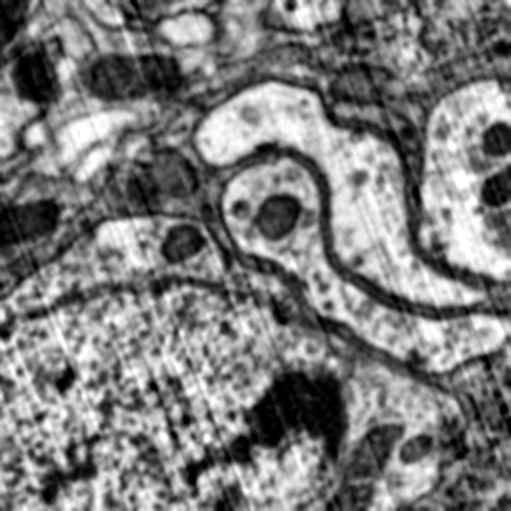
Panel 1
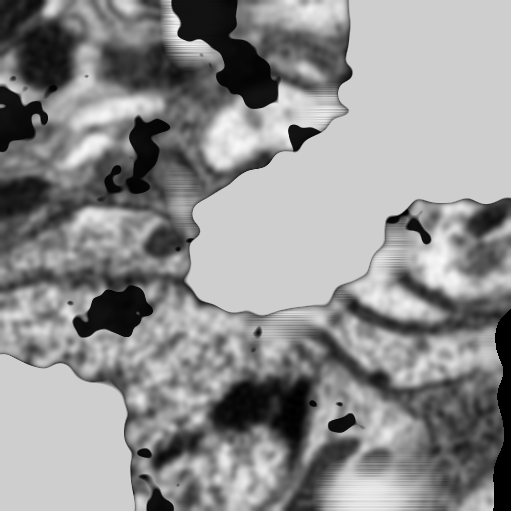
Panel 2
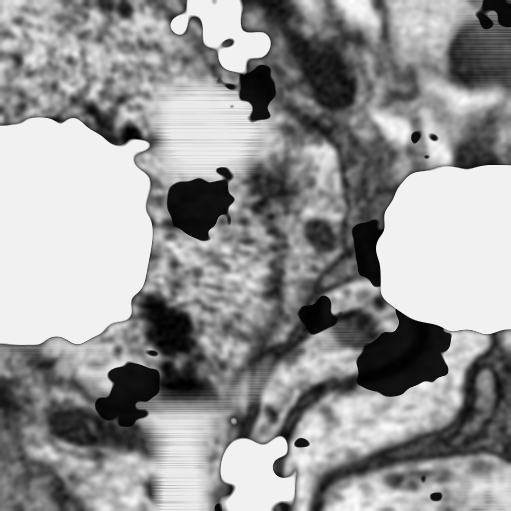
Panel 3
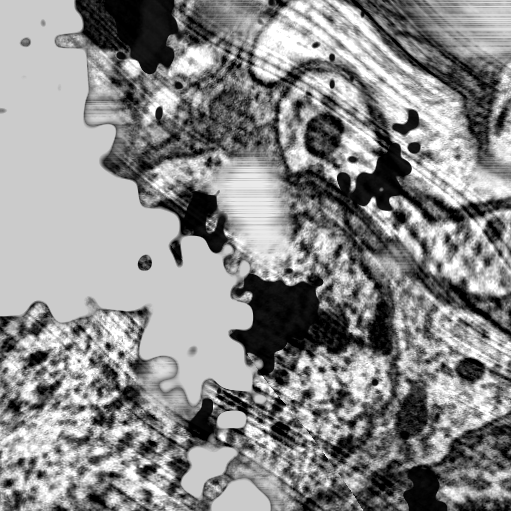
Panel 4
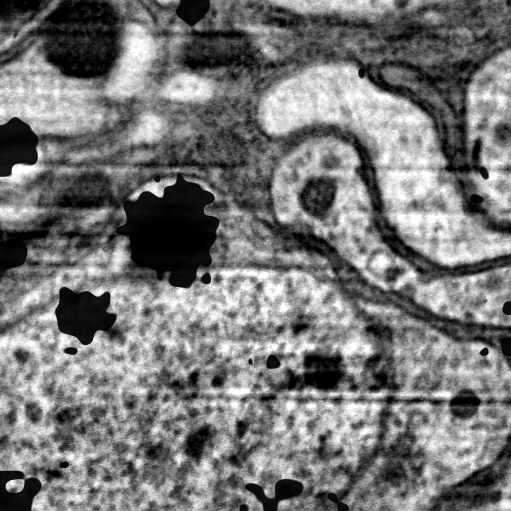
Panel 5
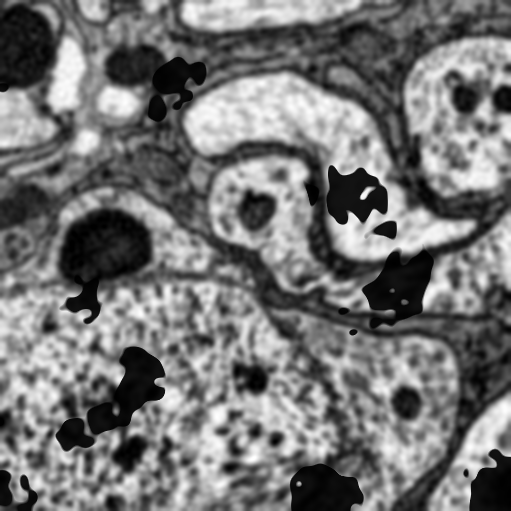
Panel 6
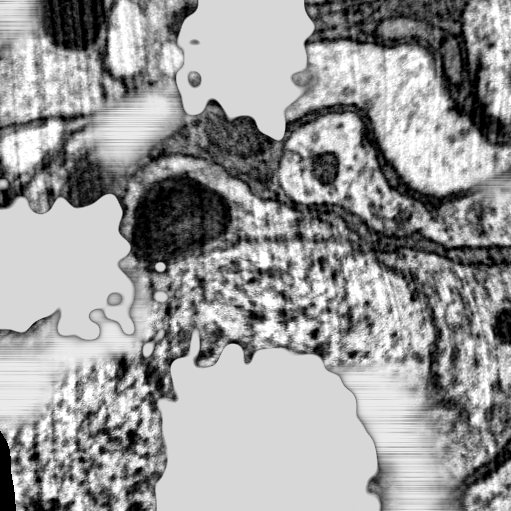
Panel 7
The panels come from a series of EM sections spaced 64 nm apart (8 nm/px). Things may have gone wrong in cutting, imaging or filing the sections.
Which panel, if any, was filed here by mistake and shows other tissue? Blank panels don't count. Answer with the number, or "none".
none

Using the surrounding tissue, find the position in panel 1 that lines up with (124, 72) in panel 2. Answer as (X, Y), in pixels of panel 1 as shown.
(119, 86)

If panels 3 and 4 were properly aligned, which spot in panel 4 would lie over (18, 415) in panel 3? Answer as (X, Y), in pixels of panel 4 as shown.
(398, 464)

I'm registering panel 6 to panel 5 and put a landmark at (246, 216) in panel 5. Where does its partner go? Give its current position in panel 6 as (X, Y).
(183, 226)

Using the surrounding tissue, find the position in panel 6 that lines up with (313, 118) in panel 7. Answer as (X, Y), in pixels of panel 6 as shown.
(253, 159)

